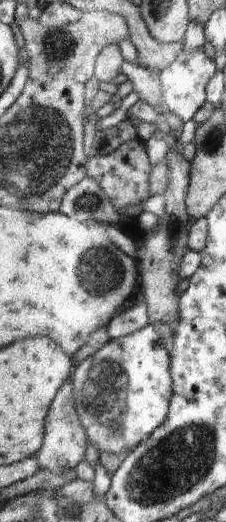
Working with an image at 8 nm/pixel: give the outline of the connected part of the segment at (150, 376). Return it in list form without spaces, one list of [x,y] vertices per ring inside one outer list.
[[[149,323],[129,335],[110,339],[92,356],[87,357],[75,367],[72,381],[65,381],[55,394],[45,416],[42,447],[37,452],[40,467],[48,469],[56,477],[76,465],[85,457],[87,435],[91,443],[101,451],[113,453],[137,448],[166,421],[169,400],[171,399],[171,373],[169,373],[169,353],[161,345],[155,326]]]

